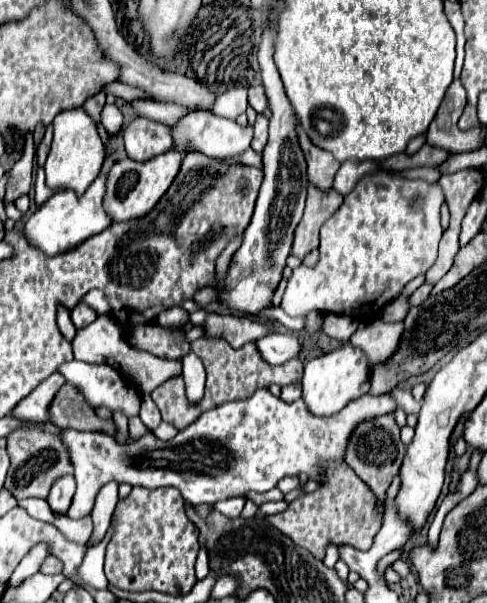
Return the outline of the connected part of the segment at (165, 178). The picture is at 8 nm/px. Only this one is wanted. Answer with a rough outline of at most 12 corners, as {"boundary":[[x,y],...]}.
{"boundary":[[183,153],[117,161],[103,207],[113,223],[147,215],[169,189]]}

